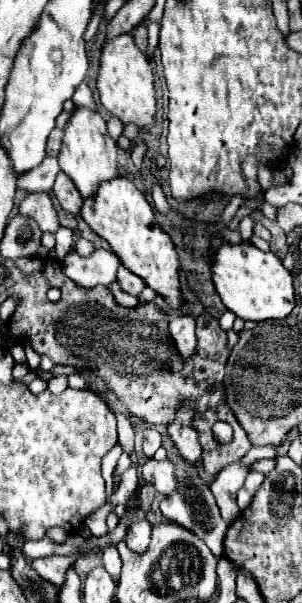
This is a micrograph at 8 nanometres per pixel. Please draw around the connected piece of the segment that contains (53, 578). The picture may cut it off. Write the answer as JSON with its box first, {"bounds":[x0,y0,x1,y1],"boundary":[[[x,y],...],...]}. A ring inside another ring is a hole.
{"bounds":[32,555,74,587],"boundary":[[[60,555],[40,557],[40,559],[34,559],[34,561],[32,561],[34,571],[36,571],[42,579],[46,579],[46,581],[58,585],[58,587],[64,583],[64,573],[66,573],[66,569],[72,567],[72,565],[74,565],[74,559],[72,559],[72,557],[60,557]]]}

